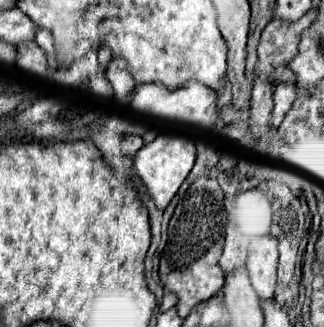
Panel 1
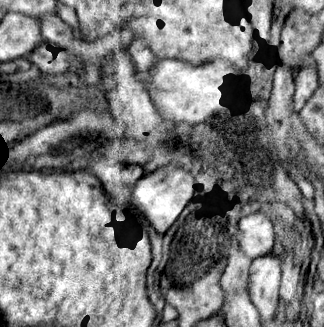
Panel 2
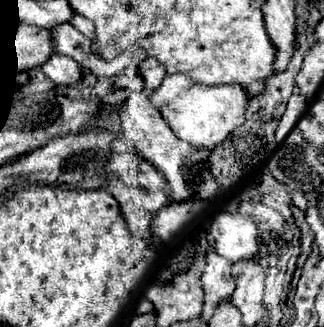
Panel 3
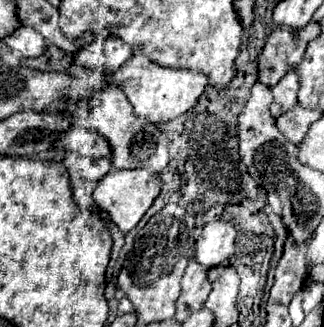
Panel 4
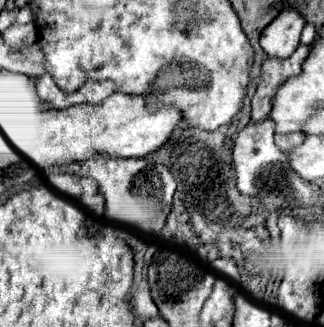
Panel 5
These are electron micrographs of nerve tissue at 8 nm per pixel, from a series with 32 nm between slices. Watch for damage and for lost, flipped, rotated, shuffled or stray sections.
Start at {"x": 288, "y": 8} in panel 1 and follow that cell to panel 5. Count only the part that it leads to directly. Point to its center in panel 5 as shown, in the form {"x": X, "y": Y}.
{"x": 282, "y": 37}

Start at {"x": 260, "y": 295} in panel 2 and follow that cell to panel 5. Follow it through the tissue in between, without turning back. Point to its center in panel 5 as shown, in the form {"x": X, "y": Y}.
{"x": 251, "y": 322}

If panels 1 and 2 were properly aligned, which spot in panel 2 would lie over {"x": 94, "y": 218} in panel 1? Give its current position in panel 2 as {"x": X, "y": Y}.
{"x": 96, "y": 236}

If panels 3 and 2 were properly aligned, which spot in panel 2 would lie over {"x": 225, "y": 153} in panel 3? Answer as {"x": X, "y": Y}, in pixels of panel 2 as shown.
{"x": 207, "y": 128}

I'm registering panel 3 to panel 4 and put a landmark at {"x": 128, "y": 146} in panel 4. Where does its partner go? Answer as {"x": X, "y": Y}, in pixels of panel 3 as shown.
{"x": 179, "y": 177}

